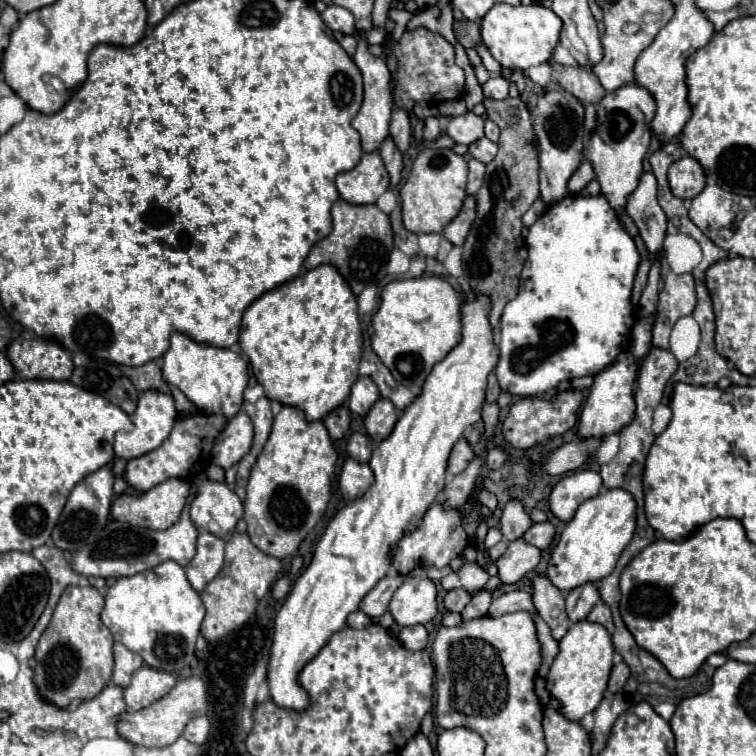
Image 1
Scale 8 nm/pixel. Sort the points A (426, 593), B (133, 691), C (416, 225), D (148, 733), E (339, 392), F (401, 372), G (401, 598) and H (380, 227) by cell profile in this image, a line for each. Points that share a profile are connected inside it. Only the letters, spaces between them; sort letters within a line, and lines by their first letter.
A G
B
C
D
E
F
H

